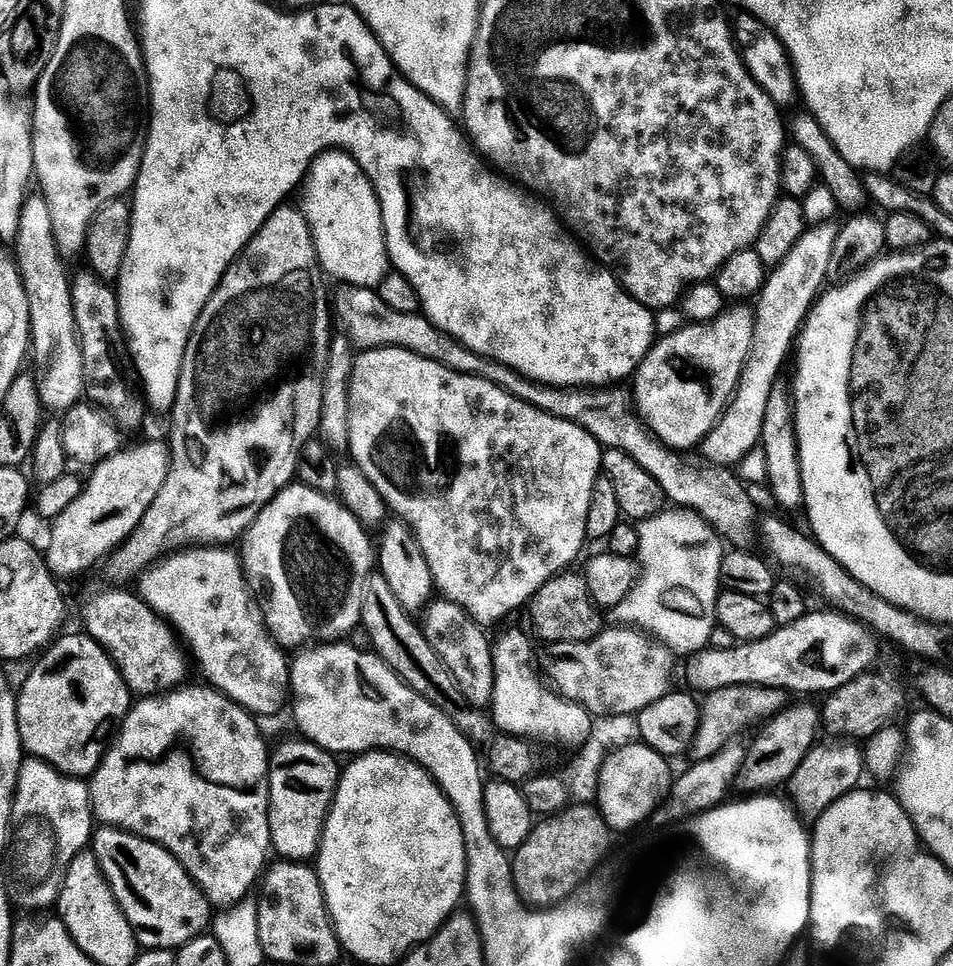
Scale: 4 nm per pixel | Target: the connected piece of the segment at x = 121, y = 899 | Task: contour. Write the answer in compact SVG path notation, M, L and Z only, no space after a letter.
M100 826L95 829L90 841L90 850L98 858L100 869L112 888L114 898L126 914L136 930L136 943L145 949L170 948L179 950L189 944L196 936L205 935L207 926L214 916L213 905L208 903L204 893L200 891L192 876L180 863L169 854L164 847L152 840L143 840L133 832L125 832L122 828Z

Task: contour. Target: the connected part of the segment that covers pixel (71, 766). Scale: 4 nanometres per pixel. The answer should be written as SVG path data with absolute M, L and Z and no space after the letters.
M87 634L79 635L61 635L35 661L37 664L33 666L32 673L25 678L24 685L18 688L16 713L18 714L20 740L29 757L45 760L48 765L57 768L65 776L88 778L103 762L106 745L114 729L127 716L129 708L134 703L134 697L128 691L126 682L121 678L120 671L116 669L112 659L100 647L100 643Z

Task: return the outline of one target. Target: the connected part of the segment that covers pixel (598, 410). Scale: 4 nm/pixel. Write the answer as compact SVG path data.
M341 287L336 296L336 312L344 326L343 333L352 341L357 349L401 348L410 350L422 358L430 358L442 366L467 376L477 376L502 390L506 390L514 398L550 414L554 418L562 418L566 422L574 422L582 426L605 449L622 450L622 454L630 454L658 486L662 486L665 497L672 500L684 510L691 510L706 521L718 532L723 529L738 529L742 522L748 521L751 508L747 503L750 492L740 485L733 469L728 466L717 466L699 459L687 460L687 455L677 449L663 444L640 419L634 403L634 396L624 386L585 386L583 388L556 388L552 384L537 384L522 374L510 370L510 366L502 366L490 358L480 356L470 350L462 342L458 342L450 334L437 328L423 314L398 314L398 310L390 310L386 302L382 302L379 291L370 288Z

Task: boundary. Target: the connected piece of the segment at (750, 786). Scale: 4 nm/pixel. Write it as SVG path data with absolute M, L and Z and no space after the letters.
M792 704L785 712L778 712L763 725L765 728L761 730L760 737L757 738L752 748L750 746L750 751L745 755L744 764L740 768L738 777L739 787L744 787L745 793L750 794L759 790L772 790L775 789L772 787L778 784L787 785L791 781L793 774L798 770L798 766L802 766L806 754L810 754L810 750L815 748L818 743L816 735L819 734L820 728L822 729L822 712L817 705L815 708L812 704Z

